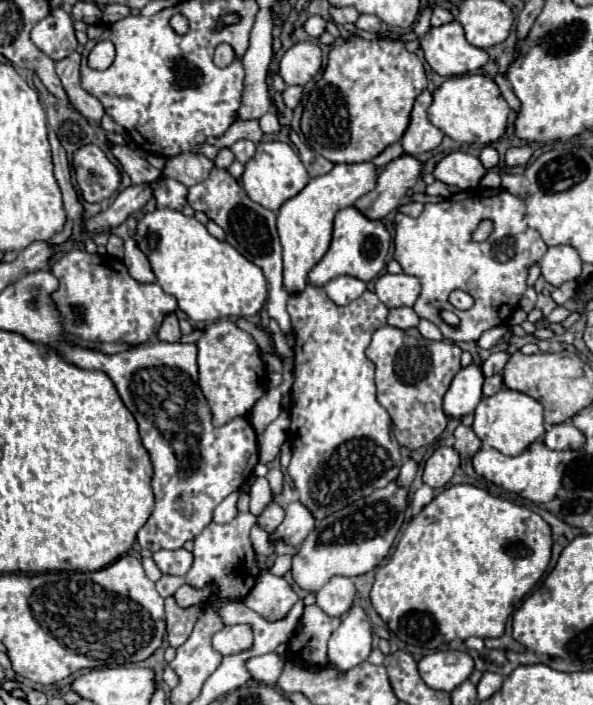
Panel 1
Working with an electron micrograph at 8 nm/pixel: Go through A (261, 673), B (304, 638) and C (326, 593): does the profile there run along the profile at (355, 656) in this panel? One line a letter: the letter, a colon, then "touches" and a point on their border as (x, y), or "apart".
A: apart
B: touches (327, 644)
C: touches (347, 610)

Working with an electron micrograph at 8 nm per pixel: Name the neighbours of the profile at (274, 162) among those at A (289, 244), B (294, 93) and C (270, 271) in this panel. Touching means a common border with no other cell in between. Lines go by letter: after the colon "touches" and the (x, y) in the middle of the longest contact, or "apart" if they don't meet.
A: touches (294, 195)
B: apart
C: touches (253, 200)

